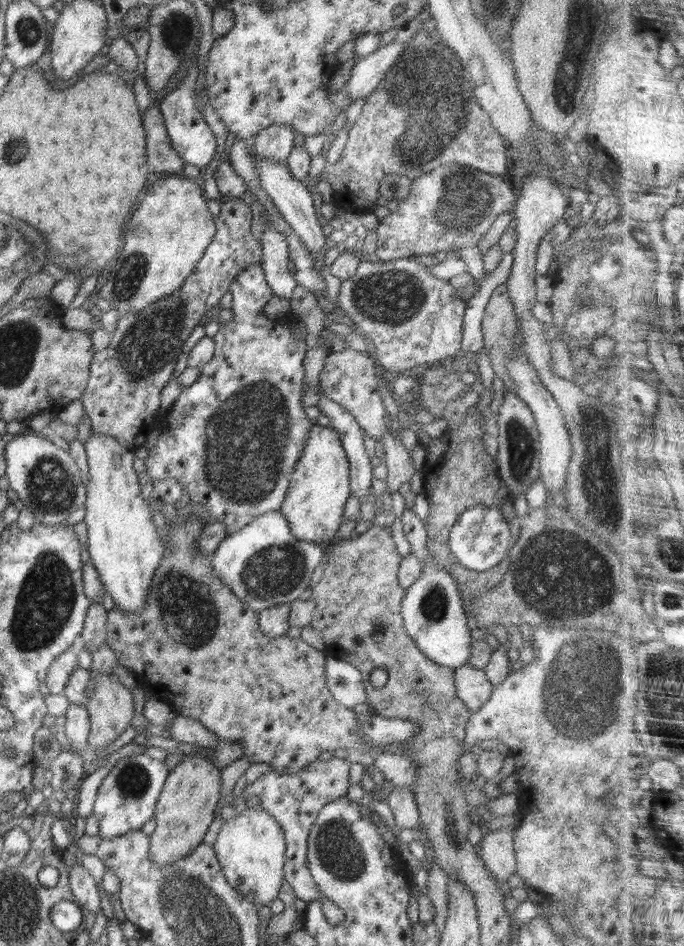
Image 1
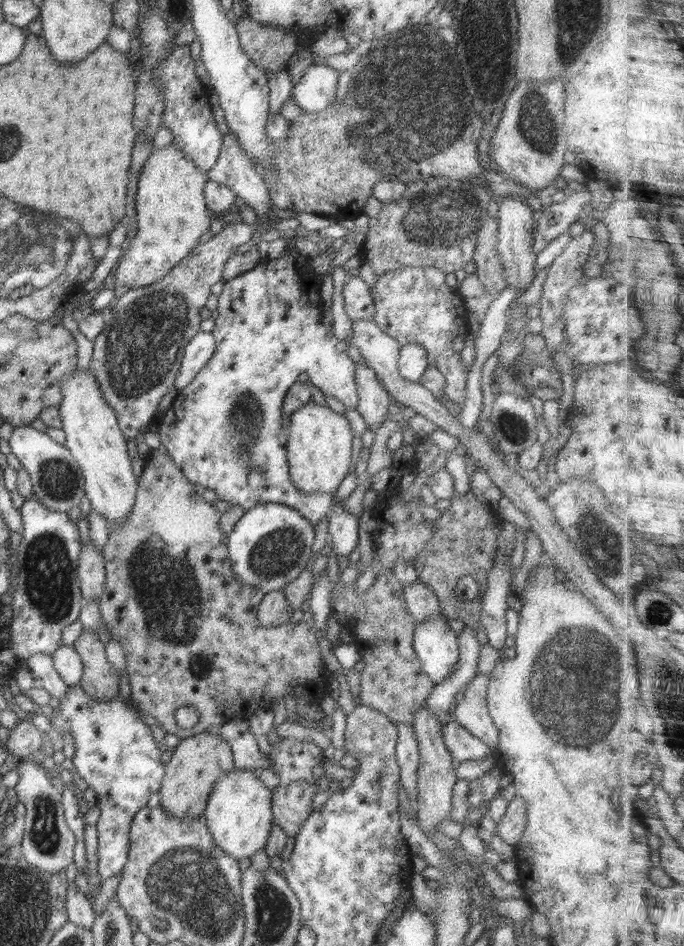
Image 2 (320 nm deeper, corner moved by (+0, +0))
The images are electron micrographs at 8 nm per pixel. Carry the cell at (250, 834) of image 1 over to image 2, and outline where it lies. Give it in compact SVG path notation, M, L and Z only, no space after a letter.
M246 769L232 770L216 782L204 811L204 820L214 843L236 862L266 848L273 824L272 791Z

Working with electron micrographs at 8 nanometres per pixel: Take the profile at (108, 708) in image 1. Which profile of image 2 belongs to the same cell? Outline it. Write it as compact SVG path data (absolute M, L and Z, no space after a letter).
M84 629L73 647L84 665L79 685L87 696L97 701L109 701L118 697L119 674L106 659L105 646L98 634Z

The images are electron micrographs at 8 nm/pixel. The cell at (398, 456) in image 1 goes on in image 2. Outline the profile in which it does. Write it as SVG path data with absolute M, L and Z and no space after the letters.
M364 360L358 362L355 383L359 398L356 409L364 418L364 422L368 424L368 428L376 432L380 424L388 420L388 406L392 402L392 397L377 375L366 363L364 364Z

